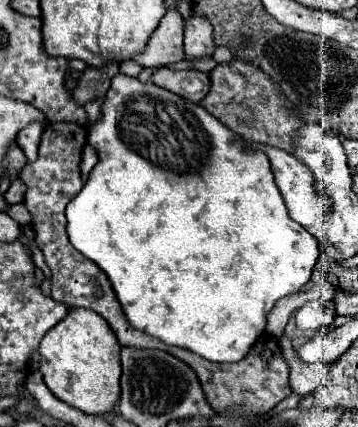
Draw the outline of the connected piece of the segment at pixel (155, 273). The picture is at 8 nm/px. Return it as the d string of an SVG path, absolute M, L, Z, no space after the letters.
M117 74L111 80L101 120L89 128L87 144L91 144L97 150L99 162L91 170L83 190L67 204L65 216L71 244L107 274L123 308L123 314L135 330L143 330L145 334L159 338L169 346L183 346L209 362L243 360L251 352L251 344L255 344L259 334L265 330L267 316L275 308L275 304L289 294L297 294L311 280L311 272L319 256L317 240L301 224L295 224L289 218L283 196L279 194L279 188L273 180L269 158L263 152L243 150L243 142L237 138L237 134L221 122L217 122L203 106L177 98L173 92L163 90L151 82L143 84L137 78L129 78L125 74Z

